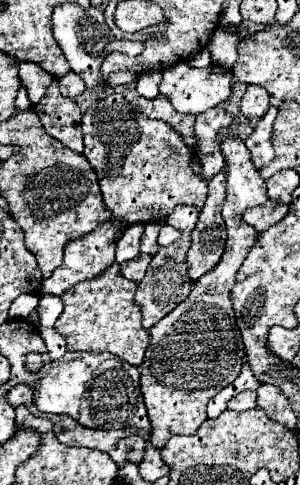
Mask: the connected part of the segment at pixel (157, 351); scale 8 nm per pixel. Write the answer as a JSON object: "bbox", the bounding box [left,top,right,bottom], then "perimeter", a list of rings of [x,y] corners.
{"bbox":[140,130,268,448],"perimeter":[[[226,130],[222,134],[220,150],[222,150],[224,160],[226,160],[224,172],[226,172],[226,180],[228,180],[226,200],[224,200],[224,206],[222,206],[222,218],[224,218],[226,228],[228,228],[226,252],[222,256],[220,264],[212,272],[202,276],[192,286],[188,298],[182,300],[168,316],[164,316],[160,322],[156,322],[156,326],[152,326],[152,330],[150,330],[150,346],[146,350],[144,364],[140,366],[142,398],[144,398],[148,418],[150,418],[150,424],[152,424],[150,442],[156,448],[164,448],[166,442],[176,434],[184,434],[184,436],[196,434],[200,424],[206,420],[206,404],[208,404],[208,400],[214,398],[222,388],[230,386],[236,380],[236,376],[240,374],[240,368],[242,368],[242,360],[246,356],[244,354],[244,344],[242,344],[242,338],[240,338],[240,332],[238,332],[238,326],[236,326],[236,320],[234,320],[230,290],[232,290],[232,286],[236,282],[236,274],[238,274],[238,270],[242,266],[242,260],[246,258],[248,250],[252,248],[252,244],[256,242],[256,236],[258,236],[256,230],[252,230],[252,226],[248,226],[242,220],[242,212],[246,208],[260,206],[262,202],[266,202],[268,194],[266,194],[264,180],[260,178],[258,170],[254,168],[254,164],[250,160],[248,148],[244,146],[244,142],[234,132]]]}

